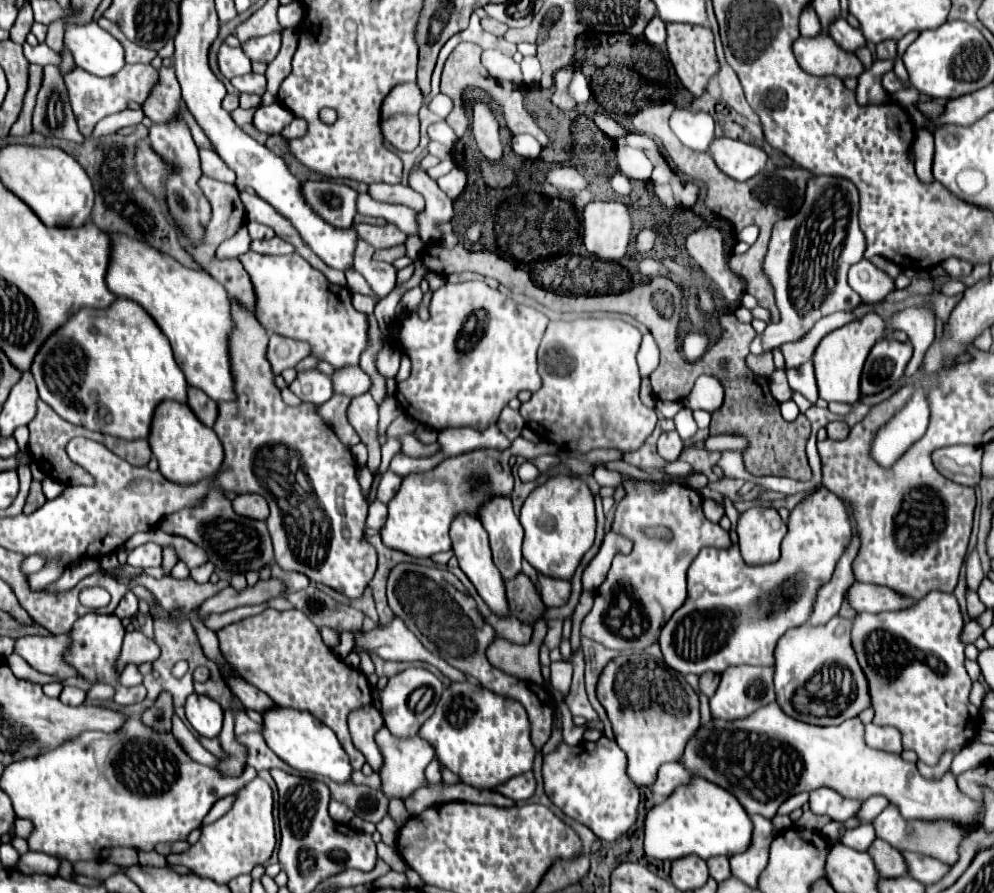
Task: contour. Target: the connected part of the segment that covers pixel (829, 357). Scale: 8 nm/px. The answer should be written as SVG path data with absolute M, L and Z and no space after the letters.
M869 312L859 320L853 320L833 332L829 332L817 346L813 354L813 368L815 368L815 380L819 388L819 396L827 402L847 402L847 404L857 404L861 398L859 392L859 378L861 370L865 364L865 358L873 344L881 340L881 330L885 328L885 322L879 314Z

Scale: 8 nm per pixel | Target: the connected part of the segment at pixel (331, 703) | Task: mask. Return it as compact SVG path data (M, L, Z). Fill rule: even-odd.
M265 608L261 614L255 614L247 620L229 624L229 626L217 630L215 634L217 634L219 650L221 650L223 658L249 684L253 684L259 690L263 690L265 694L269 694L269 698L273 698L275 704L297 708L297 710L307 710L317 720L327 724L337 734L341 746L349 754L349 760L353 762L353 770L361 770L361 766L365 764L365 756L351 744L351 736L349 736L349 730L347 730L347 716L349 716L351 710L355 710L359 706L365 706L365 704L371 704L371 700L373 700L371 686L369 686L367 676L363 672L347 666L341 658L337 658L331 652L329 646L323 644L317 626L313 626L313 622L309 622L309 618L305 618L305 614L301 614L301 610L279 612L275 608Z

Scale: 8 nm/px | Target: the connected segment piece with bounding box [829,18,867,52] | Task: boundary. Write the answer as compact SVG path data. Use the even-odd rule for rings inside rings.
M845 18L835 20L835 22L831 24L829 32L831 32L831 36L835 38L835 42L837 42L843 50L847 50L847 52L855 52L857 48L861 48L861 46L867 44L865 38L863 38L863 34L861 34L861 30L851 28Z

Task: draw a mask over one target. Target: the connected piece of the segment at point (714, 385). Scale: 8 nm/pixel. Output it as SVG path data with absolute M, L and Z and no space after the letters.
M699 376L691 394L683 402L691 410L715 412L723 404L723 386L713 376Z

